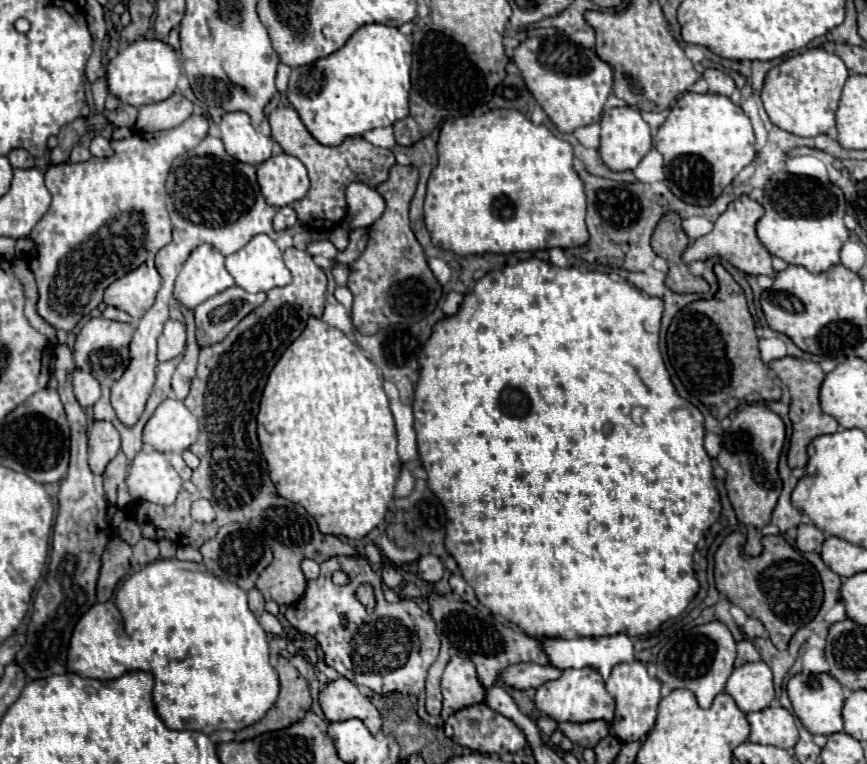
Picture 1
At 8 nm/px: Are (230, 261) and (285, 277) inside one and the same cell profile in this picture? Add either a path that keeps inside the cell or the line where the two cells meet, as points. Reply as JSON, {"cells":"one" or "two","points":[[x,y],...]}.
{"cells":"one","points":[[280,272]]}

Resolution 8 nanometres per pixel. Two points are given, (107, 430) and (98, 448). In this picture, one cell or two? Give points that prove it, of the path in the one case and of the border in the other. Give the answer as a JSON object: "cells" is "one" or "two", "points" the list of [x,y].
{"cells":"one","points":[[96,436]]}

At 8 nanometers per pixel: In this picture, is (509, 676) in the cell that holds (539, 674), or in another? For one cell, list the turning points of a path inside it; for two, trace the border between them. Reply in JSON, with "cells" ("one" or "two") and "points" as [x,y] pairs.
{"cells":"one","points":[[527,674]]}

